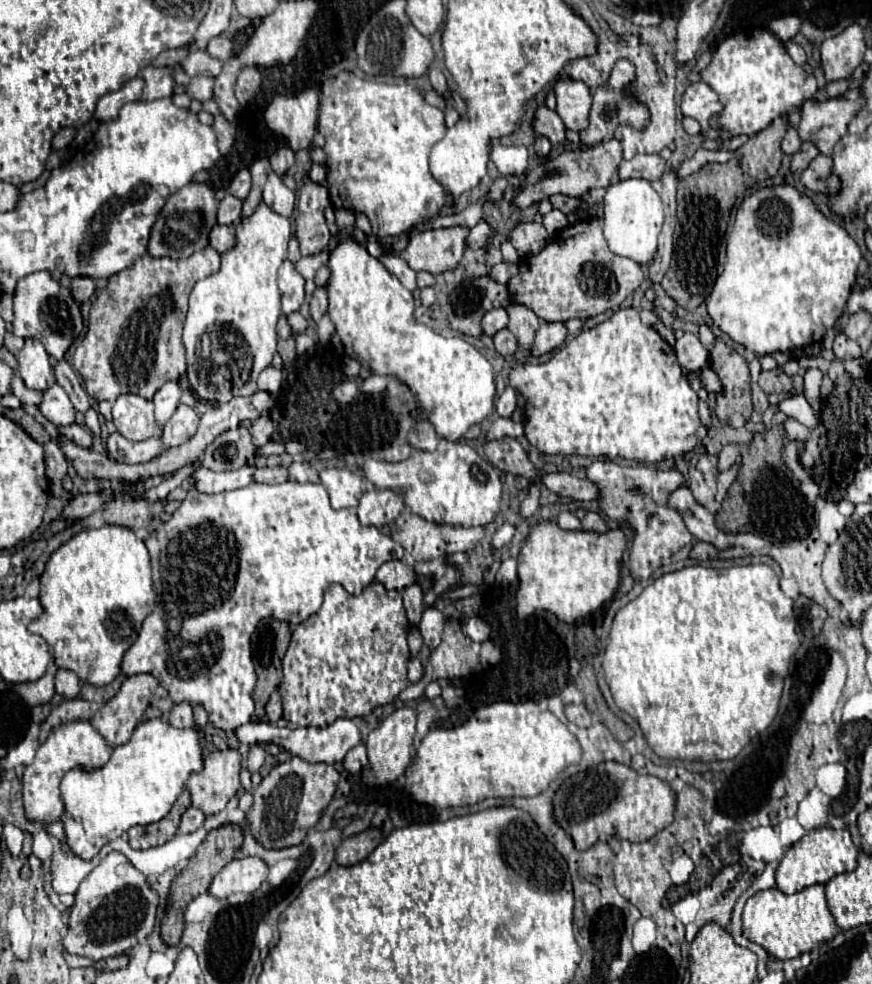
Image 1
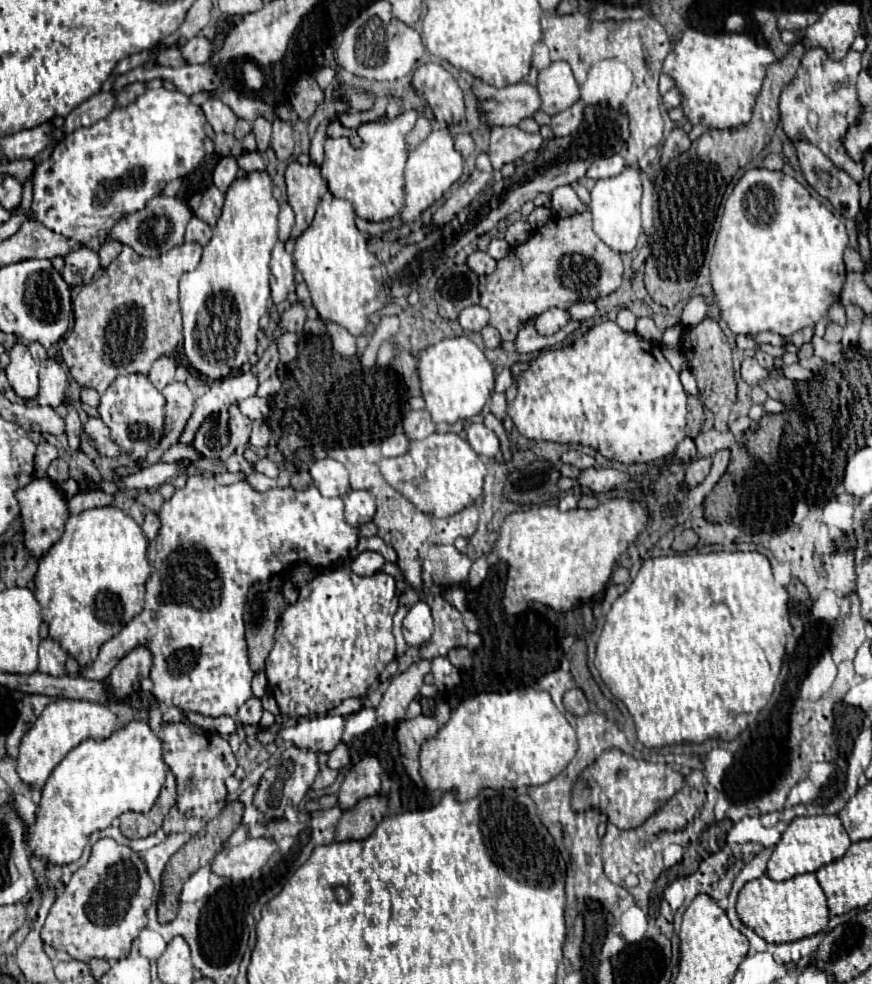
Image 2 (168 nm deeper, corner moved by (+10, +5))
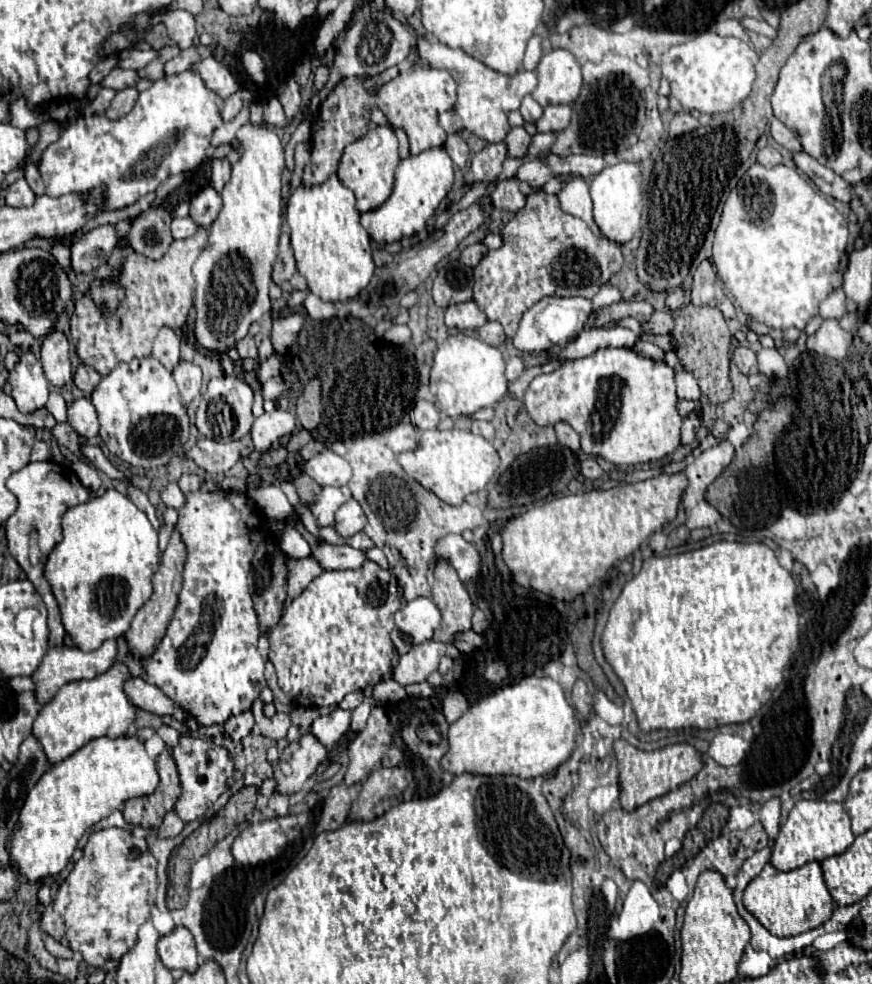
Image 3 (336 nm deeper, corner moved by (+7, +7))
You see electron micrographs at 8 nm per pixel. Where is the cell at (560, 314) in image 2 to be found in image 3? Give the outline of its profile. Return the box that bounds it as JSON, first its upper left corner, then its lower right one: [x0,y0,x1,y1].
[513,297,593,353]

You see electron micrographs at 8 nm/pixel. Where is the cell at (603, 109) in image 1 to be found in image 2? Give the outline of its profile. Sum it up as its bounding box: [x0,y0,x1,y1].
[552,99,586,137]

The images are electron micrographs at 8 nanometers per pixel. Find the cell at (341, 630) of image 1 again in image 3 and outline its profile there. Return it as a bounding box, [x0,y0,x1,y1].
[269,559,403,707]

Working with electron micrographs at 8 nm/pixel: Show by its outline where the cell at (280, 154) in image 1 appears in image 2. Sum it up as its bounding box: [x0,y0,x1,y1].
[270,121,294,161]

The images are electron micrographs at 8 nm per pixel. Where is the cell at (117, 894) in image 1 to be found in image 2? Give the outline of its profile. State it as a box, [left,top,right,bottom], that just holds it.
[42,839,154,963]

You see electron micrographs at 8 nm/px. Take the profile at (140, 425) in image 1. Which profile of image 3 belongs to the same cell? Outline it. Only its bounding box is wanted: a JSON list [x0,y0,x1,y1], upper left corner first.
[91,359,189,469]

